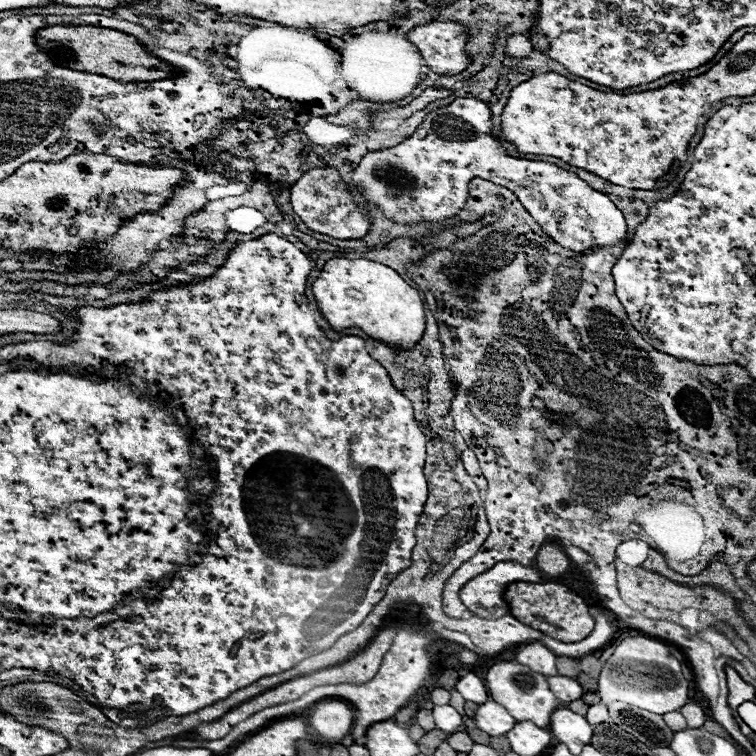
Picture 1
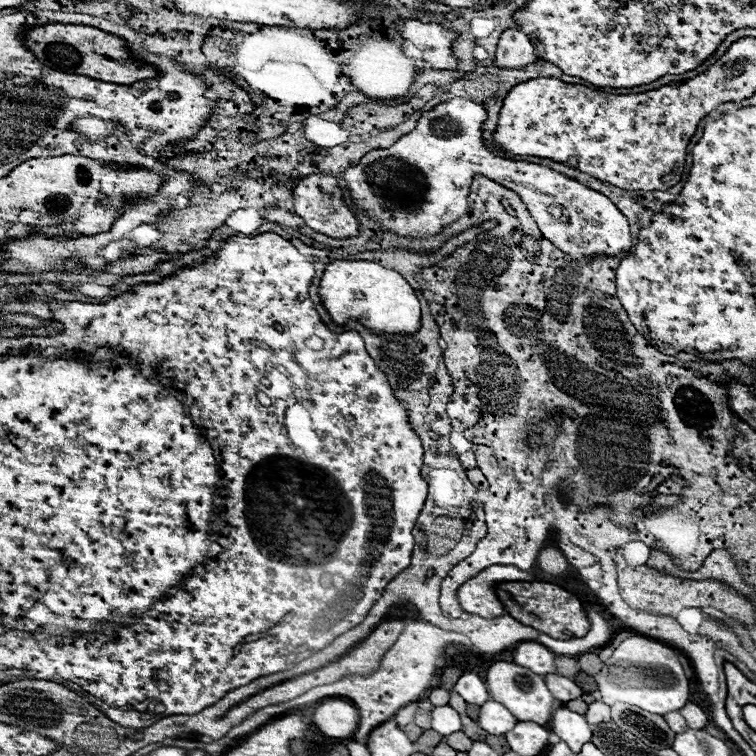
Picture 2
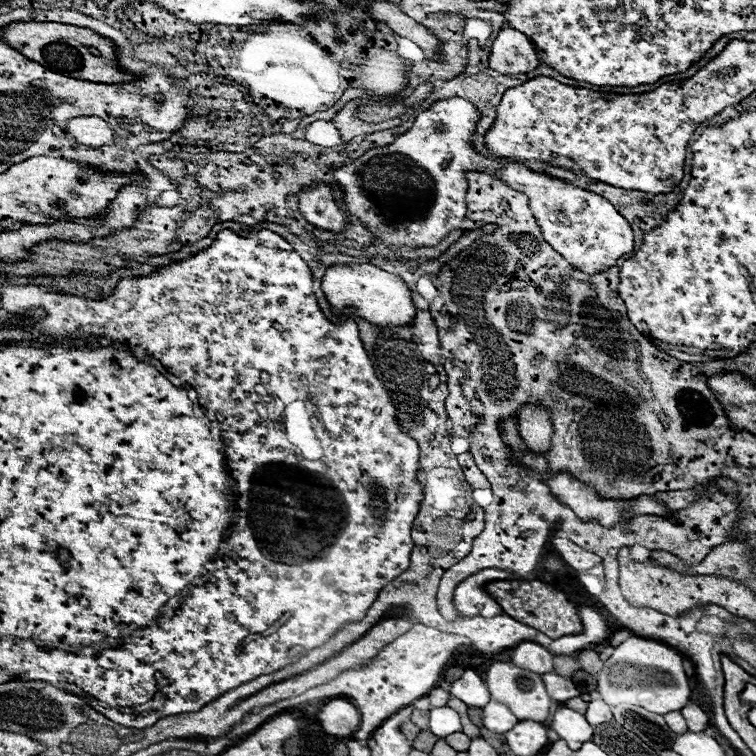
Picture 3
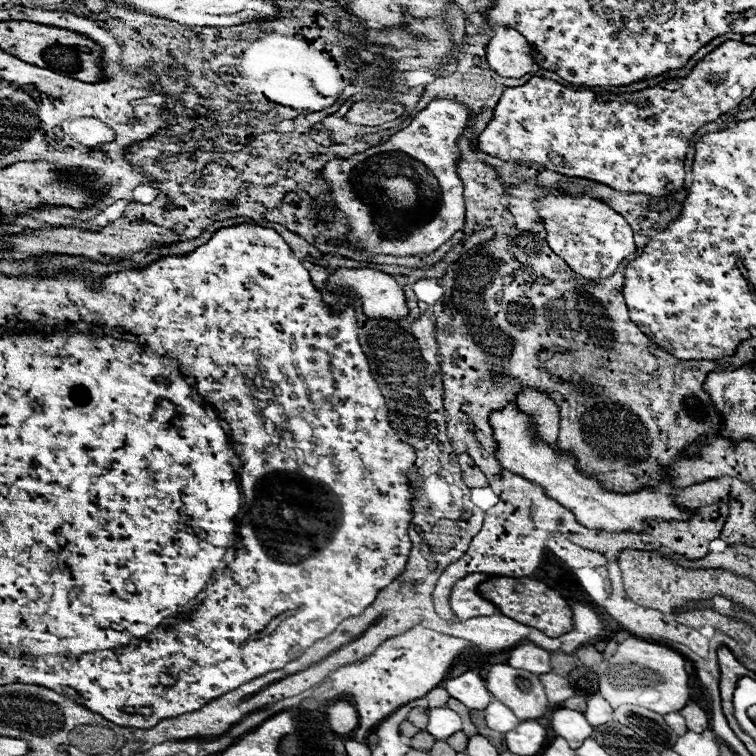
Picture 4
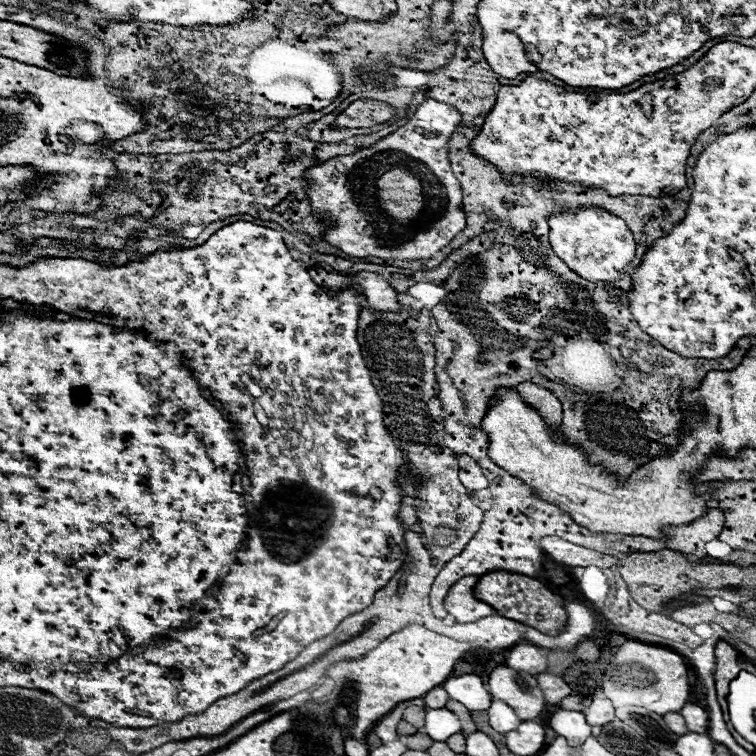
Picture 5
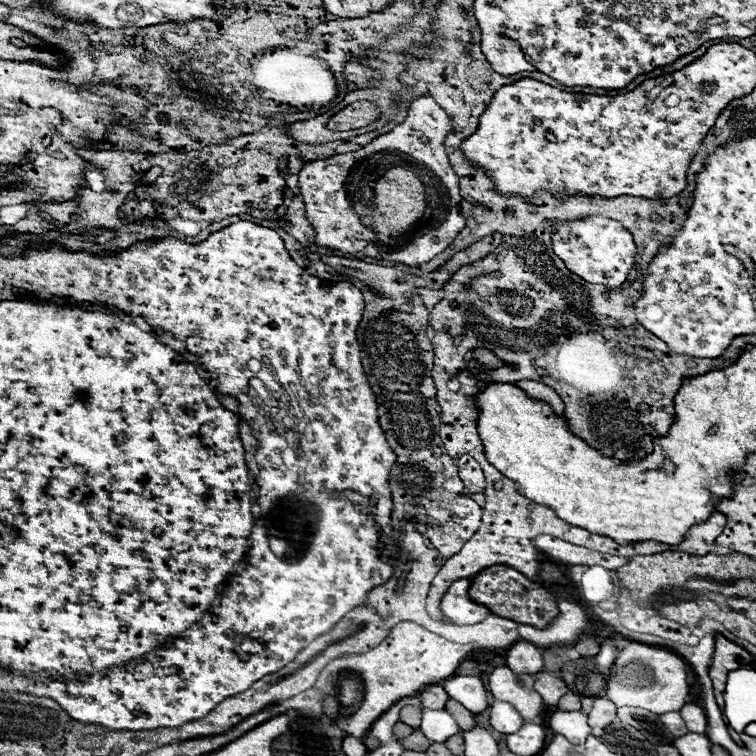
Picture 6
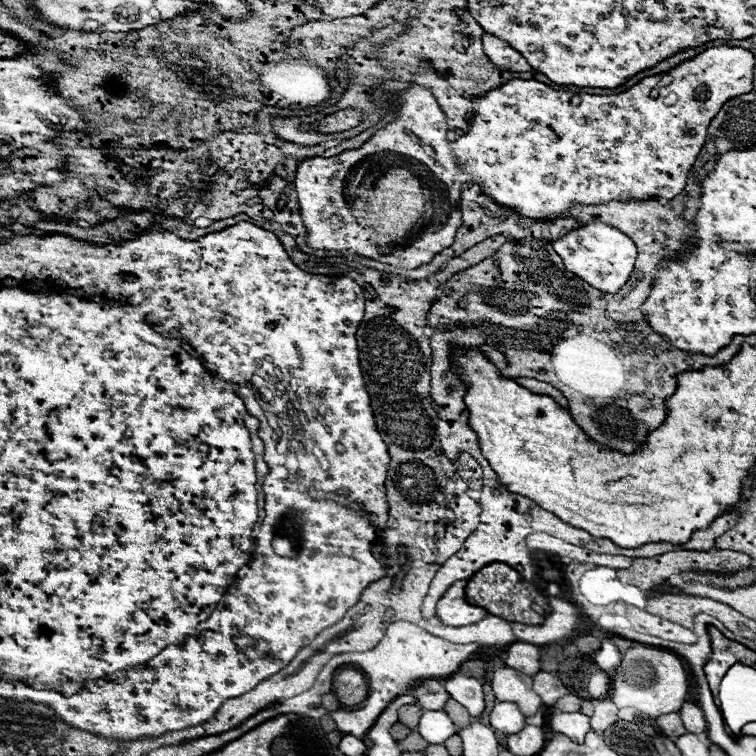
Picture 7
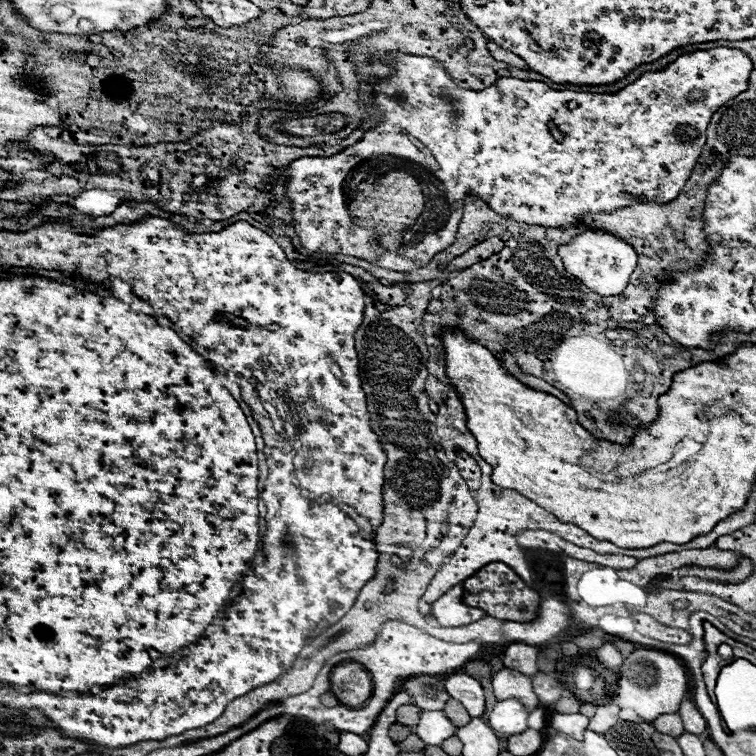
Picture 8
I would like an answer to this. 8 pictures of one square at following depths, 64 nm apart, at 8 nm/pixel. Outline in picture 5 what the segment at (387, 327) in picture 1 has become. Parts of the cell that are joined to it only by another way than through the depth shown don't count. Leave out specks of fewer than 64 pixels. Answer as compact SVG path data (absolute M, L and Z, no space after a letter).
M358 272L352 276L362 288L372 310L400 310L394 288L378 274Z

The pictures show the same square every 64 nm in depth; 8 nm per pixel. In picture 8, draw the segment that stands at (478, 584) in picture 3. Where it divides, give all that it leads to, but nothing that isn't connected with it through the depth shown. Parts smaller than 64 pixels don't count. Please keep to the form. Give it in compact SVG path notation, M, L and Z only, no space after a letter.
M456 584L454 588L450 588L444 596L440 596L432 604L432 616L436 618L436 622L440 626L456 628L456 626L472 624L472 622L484 618L486 614L478 608L462 604L462 584Z

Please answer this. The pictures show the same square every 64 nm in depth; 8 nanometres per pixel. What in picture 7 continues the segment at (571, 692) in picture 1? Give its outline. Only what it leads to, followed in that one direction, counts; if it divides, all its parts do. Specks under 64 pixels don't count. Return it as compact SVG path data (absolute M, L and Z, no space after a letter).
M538 672L538 674L534 674L534 692L542 698L542 702L546 706L556 704L558 698L568 694L566 686L556 676L552 676L550 672Z

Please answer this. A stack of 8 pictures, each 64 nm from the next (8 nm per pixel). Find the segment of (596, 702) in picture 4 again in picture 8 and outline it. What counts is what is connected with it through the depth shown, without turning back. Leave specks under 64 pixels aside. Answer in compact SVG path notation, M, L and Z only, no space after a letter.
M614 704L598 706L598 708L596 708L596 716L594 716L594 718L590 718L588 728L590 728L592 732L604 734L606 730L610 730L610 728L618 722L618 712L620 712L620 708L618 708L618 706L614 706Z

